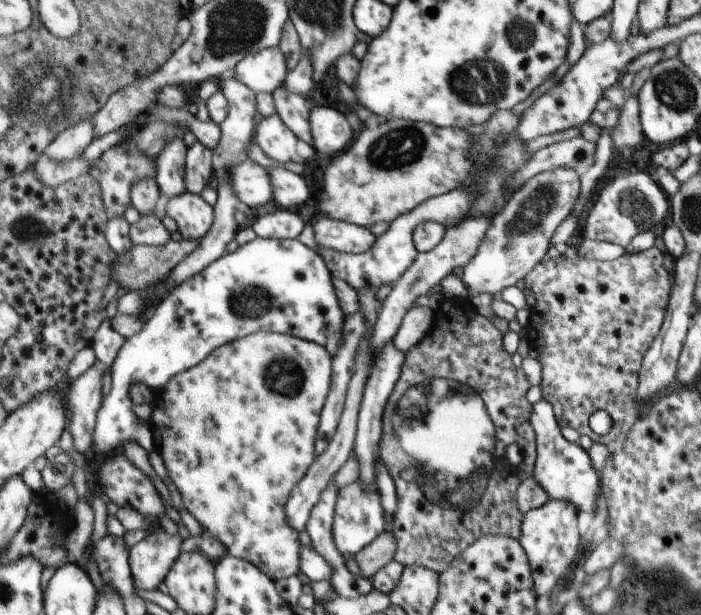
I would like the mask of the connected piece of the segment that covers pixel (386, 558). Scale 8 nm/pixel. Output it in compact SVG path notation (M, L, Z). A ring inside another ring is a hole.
M391 532L379 534L368 546L365 546L356 556L359 574L367 579L393 560L396 550L396 539Z

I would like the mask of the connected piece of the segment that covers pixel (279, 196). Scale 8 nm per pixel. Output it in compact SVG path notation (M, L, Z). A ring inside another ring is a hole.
M268 168L273 174L273 183L275 186L275 200L282 208L290 209L300 208L308 204L308 198L312 196L308 189L306 178L294 174L286 168Z

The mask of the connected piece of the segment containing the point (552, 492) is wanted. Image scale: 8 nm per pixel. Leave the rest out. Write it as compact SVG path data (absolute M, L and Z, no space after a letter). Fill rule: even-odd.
M542 398L535 402L530 421L536 431L538 458L535 475L532 477L544 489L549 500L568 501L580 512L596 512L600 508L601 472L596 471L596 464L588 455L588 449L580 443L572 443L564 436L564 426L555 416L554 406Z

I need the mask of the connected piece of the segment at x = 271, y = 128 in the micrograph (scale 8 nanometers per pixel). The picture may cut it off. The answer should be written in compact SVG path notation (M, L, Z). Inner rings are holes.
M274 114L260 119L255 141L268 157L288 164L292 161L297 162L300 158L298 155L300 139L296 132L290 131L279 115Z

